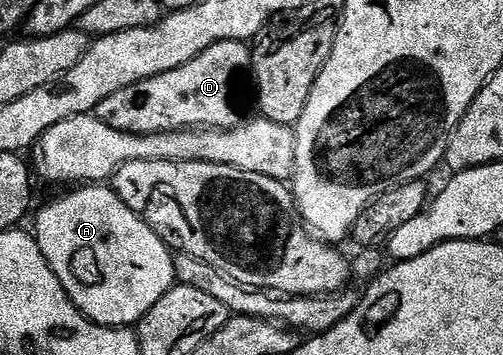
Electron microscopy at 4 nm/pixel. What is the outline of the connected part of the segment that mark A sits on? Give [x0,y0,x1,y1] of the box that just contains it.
[32,184,176,328]

